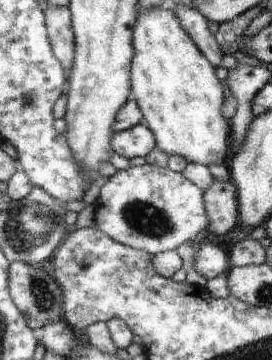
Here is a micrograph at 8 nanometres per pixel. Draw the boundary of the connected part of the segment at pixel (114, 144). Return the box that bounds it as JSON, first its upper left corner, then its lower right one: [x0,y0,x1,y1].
[110,123,156,161]

